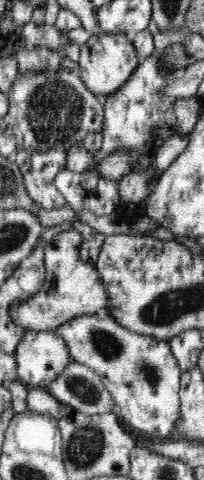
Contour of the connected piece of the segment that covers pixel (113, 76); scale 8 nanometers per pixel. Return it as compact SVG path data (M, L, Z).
M126 33L90 35L88 41L80 46L78 65L84 83L92 93L107 96L118 86L126 83L126 79L133 75L139 63L139 56L135 50L133 40Z

